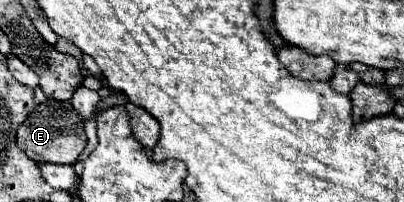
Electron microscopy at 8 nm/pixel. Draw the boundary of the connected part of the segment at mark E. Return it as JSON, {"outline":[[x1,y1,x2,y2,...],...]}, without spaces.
{"outline":[[46,100,38,104,28,118,18,126,16,144,22,152,26,152,34,162,52,162,52,164,74,164,86,146,86,134,80,114,72,108,70,102,54,102]]}

